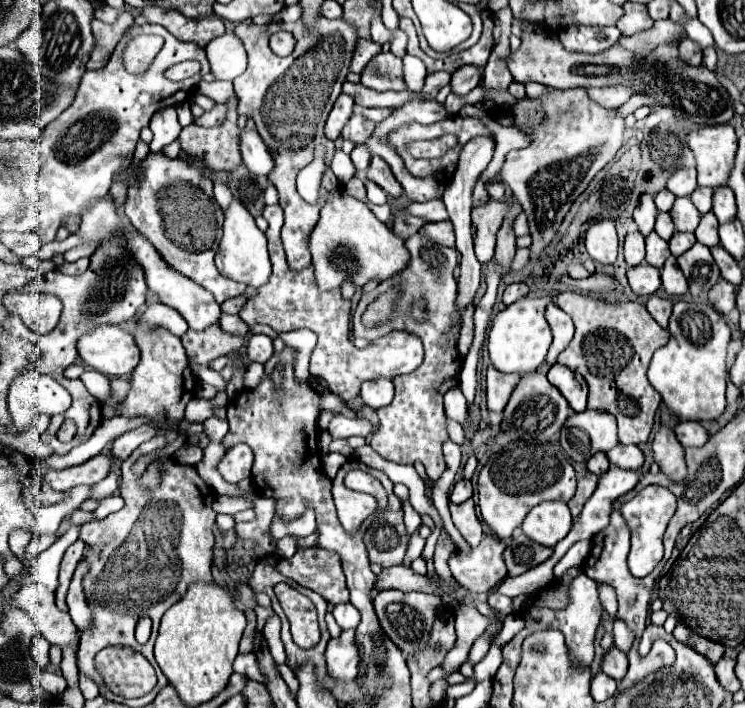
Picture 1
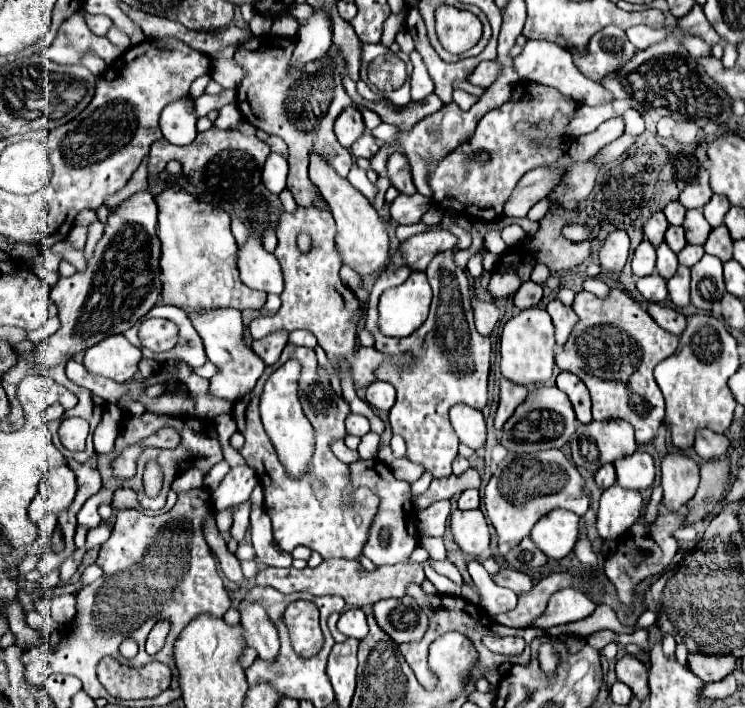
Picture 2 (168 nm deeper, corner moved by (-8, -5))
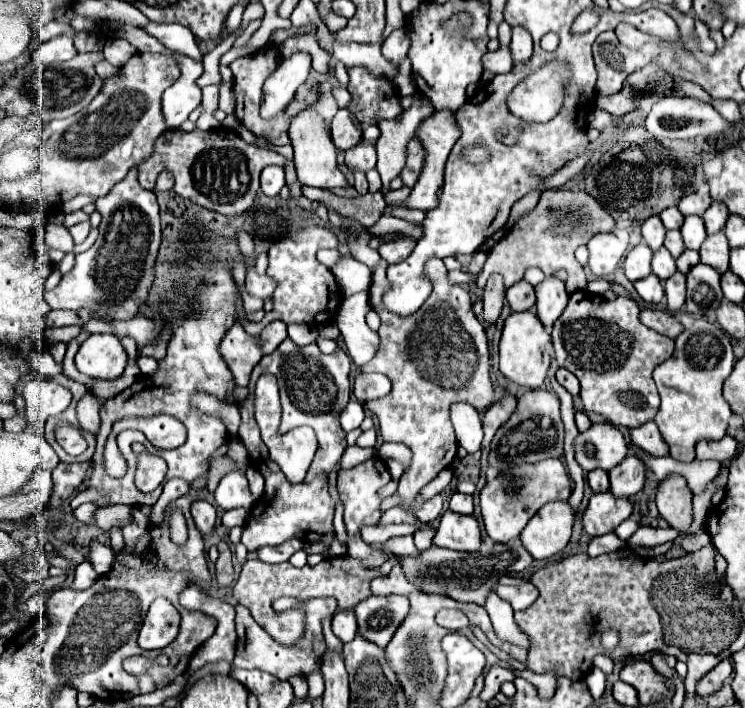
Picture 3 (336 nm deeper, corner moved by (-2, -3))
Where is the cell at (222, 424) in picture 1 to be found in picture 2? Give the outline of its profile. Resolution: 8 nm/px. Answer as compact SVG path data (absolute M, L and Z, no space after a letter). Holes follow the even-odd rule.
M225 460L220 461L206 474L203 487L207 488L207 490L215 490L229 470L230 466L228 463Z

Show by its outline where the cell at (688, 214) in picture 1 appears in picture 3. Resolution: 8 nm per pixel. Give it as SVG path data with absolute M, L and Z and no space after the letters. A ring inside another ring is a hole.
M688 216L682 226L682 238L688 250L700 250L702 242L706 240L706 230L704 230L704 220L698 216Z

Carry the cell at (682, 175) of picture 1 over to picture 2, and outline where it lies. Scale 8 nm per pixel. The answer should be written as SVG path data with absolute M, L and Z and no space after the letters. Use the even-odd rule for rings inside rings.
M692 182L682 190L680 202L684 204L684 208L702 208L710 196L712 196L712 190L708 186Z

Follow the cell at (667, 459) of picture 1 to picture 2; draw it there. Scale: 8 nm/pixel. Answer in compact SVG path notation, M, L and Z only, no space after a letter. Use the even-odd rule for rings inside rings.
M682 450L668 452L662 460L662 488L664 488L664 504L670 510L684 506L698 488L700 472L698 464L684 454Z

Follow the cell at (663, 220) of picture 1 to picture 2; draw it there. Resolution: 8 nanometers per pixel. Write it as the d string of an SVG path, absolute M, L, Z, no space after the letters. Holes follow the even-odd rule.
M670 226L666 230L666 238L664 242L674 250L674 252L680 252L684 246L686 246L686 238L684 238L684 228L682 226Z

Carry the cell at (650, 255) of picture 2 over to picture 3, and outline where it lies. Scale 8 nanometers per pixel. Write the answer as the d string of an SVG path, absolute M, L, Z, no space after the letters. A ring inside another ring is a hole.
M638 244L632 248L624 260L624 274L630 282L636 282L640 278L646 278L650 270L650 260L652 260L652 250L646 244Z

